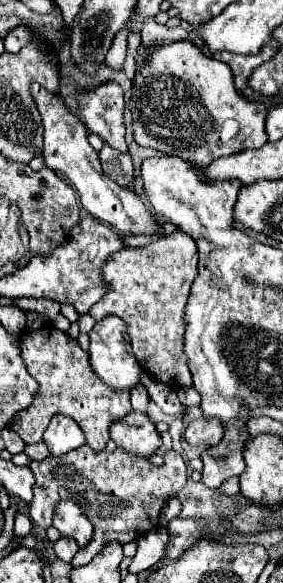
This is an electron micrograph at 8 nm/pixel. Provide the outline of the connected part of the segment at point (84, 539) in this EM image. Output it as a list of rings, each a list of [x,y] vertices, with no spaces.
[[[70,500],[60,501],[57,507],[58,519],[53,520],[53,526],[62,535],[74,537],[80,547],[86,547],[92,539],[92,523],[78,509],[78,505]]]

